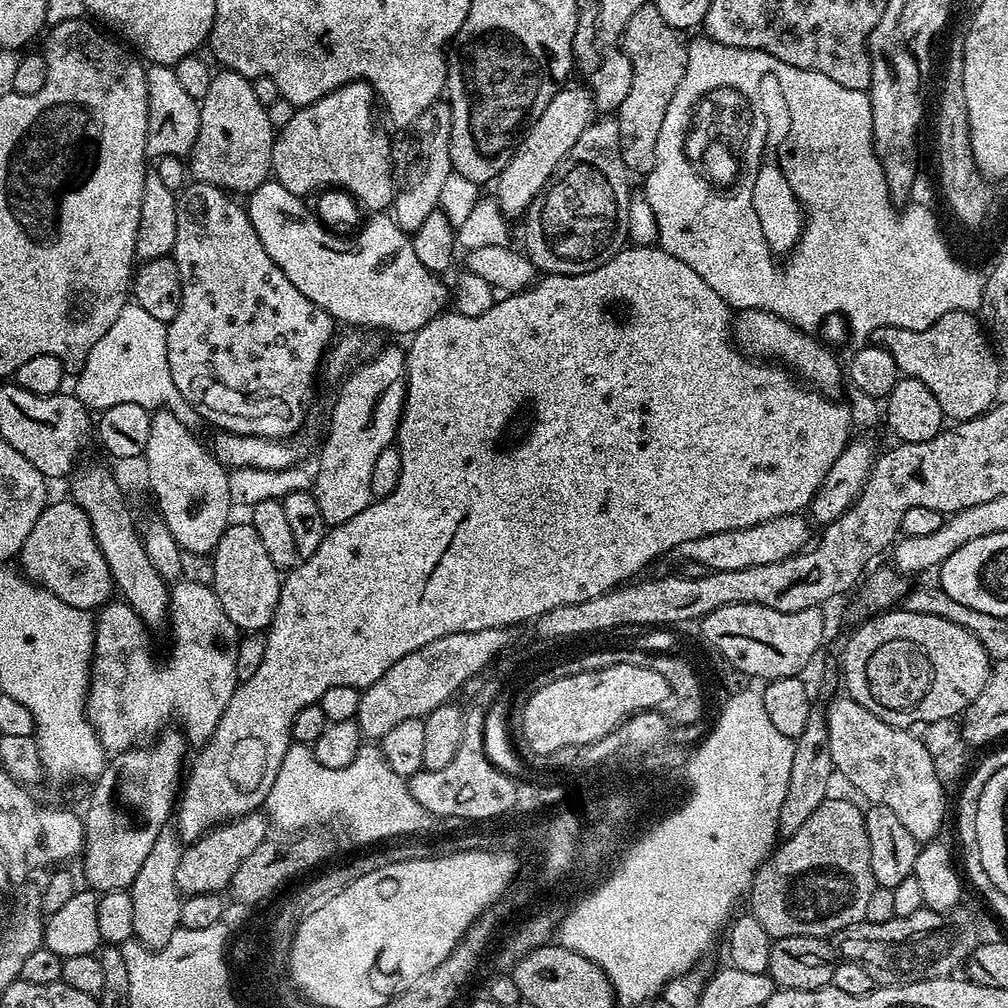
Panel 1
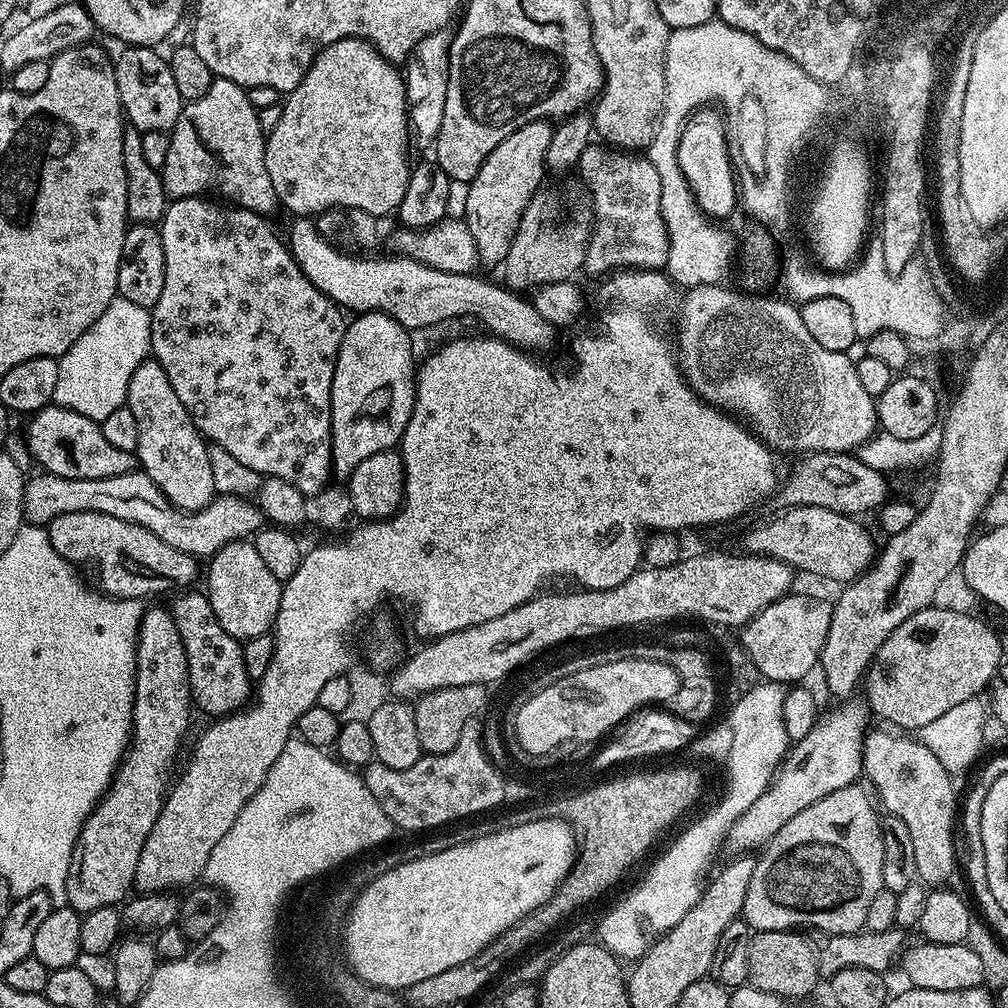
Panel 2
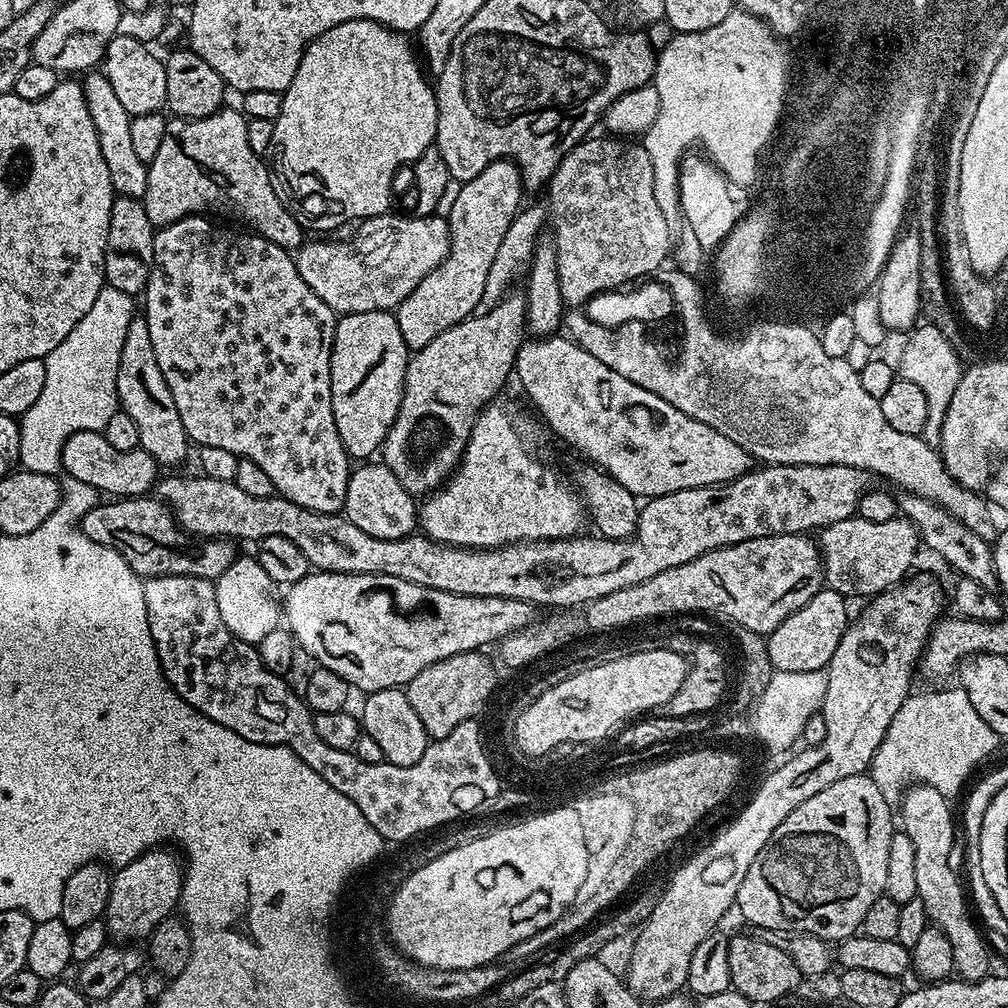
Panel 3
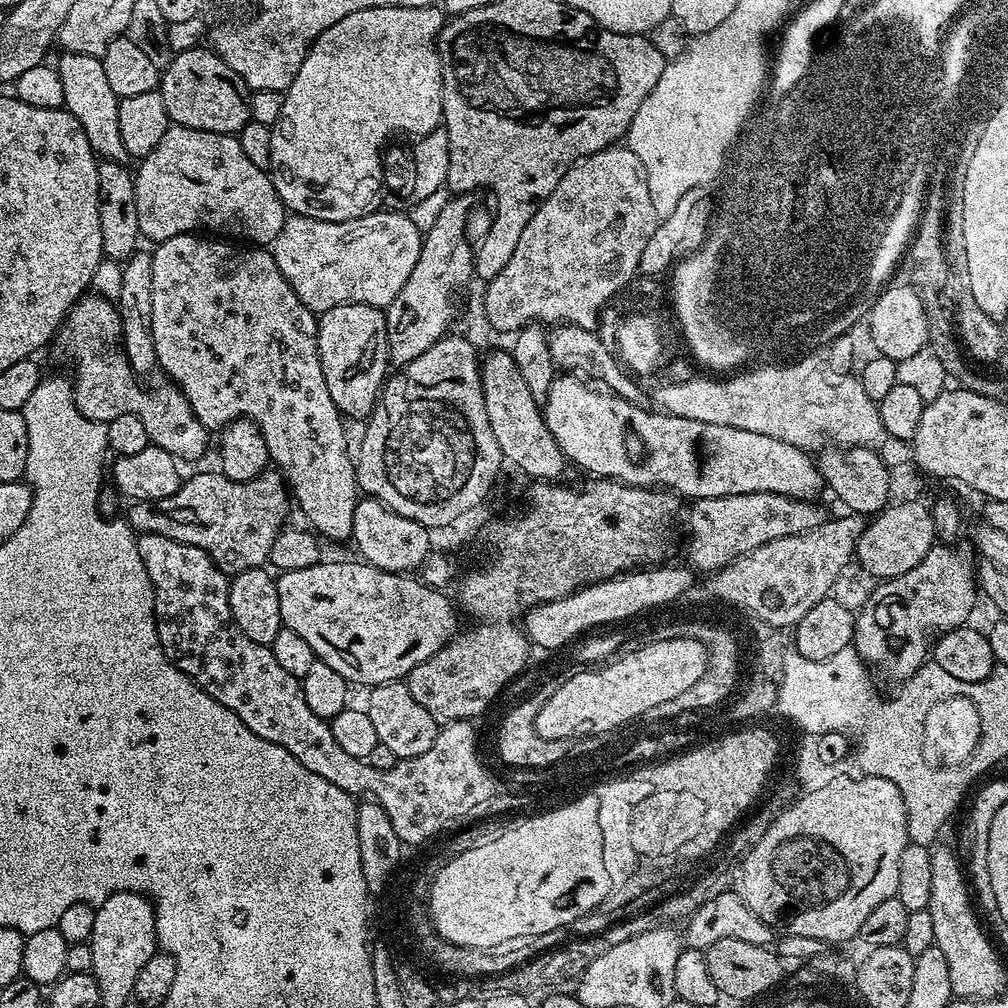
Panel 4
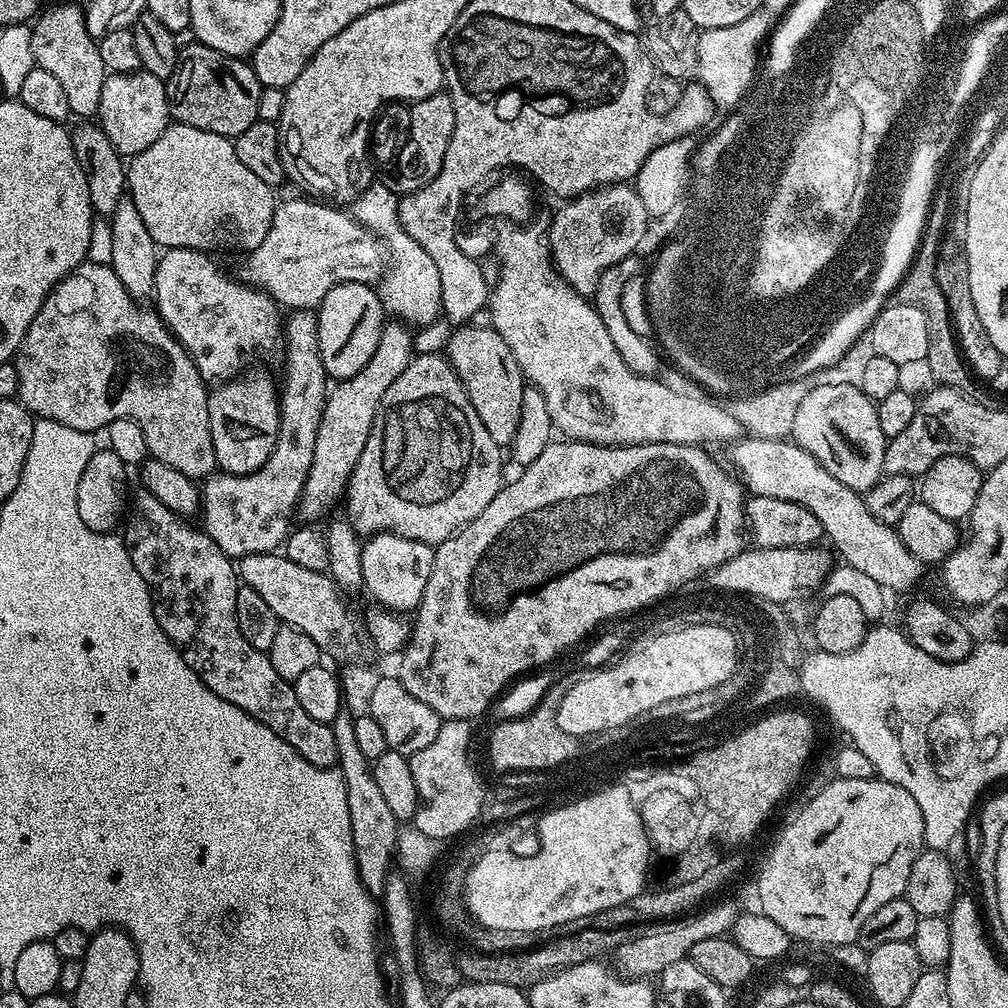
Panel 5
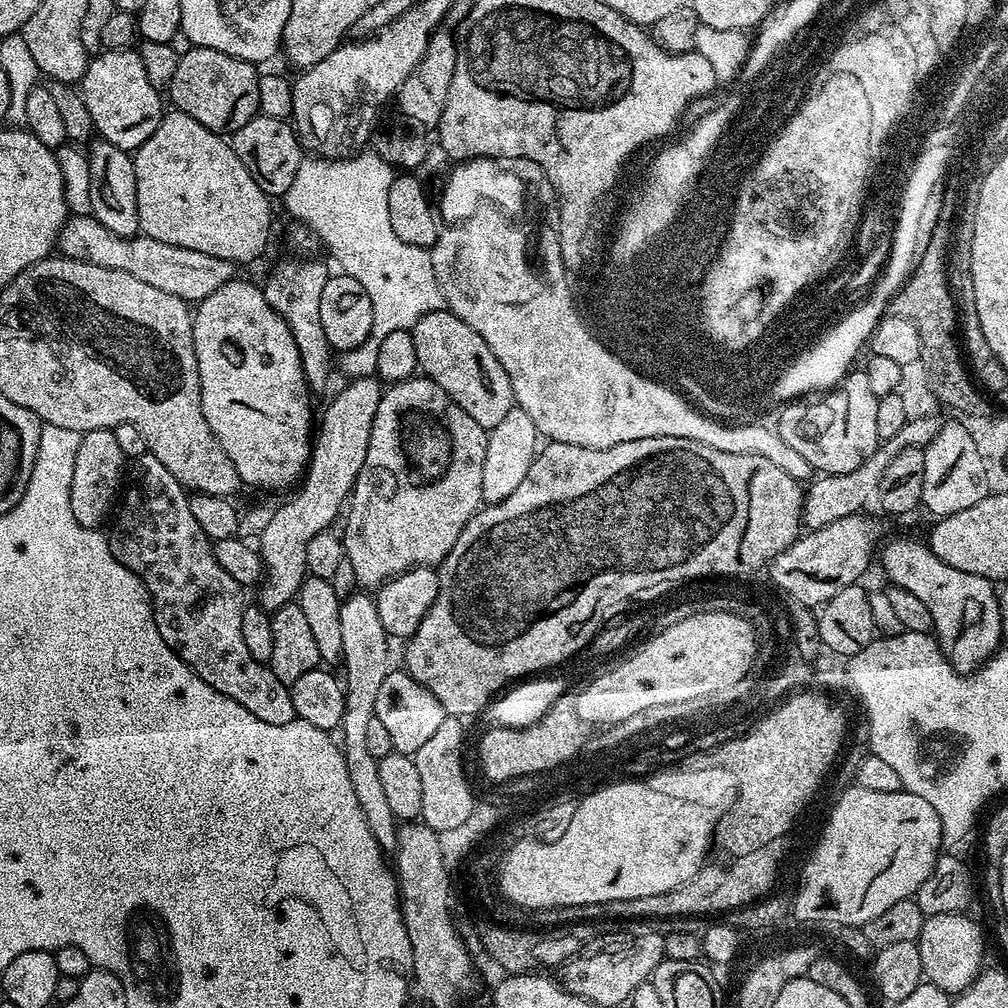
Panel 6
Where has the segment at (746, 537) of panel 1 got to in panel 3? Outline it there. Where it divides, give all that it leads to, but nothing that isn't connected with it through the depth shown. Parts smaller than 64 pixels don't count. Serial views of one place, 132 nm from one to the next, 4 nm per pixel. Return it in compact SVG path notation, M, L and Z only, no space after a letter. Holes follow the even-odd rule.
M855 514L823 529L818 536L818 547L824 558L827 587L845 598L871 598L896 587L913 571L912 563L922 543L915 525L900 514L890 522L870 522Z

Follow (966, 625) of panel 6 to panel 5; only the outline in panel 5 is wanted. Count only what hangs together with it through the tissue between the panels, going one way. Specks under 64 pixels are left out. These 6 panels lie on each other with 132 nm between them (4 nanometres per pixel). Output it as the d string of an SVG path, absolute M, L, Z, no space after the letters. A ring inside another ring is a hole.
M753 435L735 441L730 451L732 464L736 467L735 475L752 496L782 498L786 502L798 502L798 506L810 510L810 514L818 518L835 555L845 565L874 578L883 589L904 592L914 587L920 575L926 572L925 565L906 550L895 527L878 522L874 514L870 514L861 493L850 490L846 482L838 482L838 478L834 478L814 454L802 450L791 439Z

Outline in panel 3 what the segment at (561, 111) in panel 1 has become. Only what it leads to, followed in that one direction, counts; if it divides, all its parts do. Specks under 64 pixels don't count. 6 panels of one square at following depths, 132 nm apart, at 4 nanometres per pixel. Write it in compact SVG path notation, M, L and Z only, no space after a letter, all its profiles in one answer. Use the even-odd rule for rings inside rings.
M510 160L490 162L482 174L474 174L474 178L461 183L458 198L446 217L450 234L446 258L414 286L411 294L394 310L398 330L402 330L408 349L424 348L434 342L438 334L461 324L476 312L482 290L486 290L486 277L490 275L494 254L498 254L498 246L502 246L510 222L514 222L517 212L521 211L520 195L525 192L520 168Z

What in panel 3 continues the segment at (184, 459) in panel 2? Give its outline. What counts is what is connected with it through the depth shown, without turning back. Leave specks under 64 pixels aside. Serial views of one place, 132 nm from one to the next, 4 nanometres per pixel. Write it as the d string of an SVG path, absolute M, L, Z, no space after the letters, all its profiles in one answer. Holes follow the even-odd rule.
M140 314L133 315L126 342L122 344L116 393L120 408L130 414L138 426L140 447L147 450L157 464L180 464L187 458L190 441L182 426L182 418L178 418L178 406L174 406L174 398L170 398L170 386L166 386L166 378L162 378L162 370L158 367L154 345L150 343L150 326Z

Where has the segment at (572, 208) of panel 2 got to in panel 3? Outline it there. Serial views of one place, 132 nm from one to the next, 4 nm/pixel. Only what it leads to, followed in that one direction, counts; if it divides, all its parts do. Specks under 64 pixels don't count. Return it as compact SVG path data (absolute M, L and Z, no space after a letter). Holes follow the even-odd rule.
M515 292L497 302L494 310L481 312L463 320L461 324L450 326L450 330L438 334L434 342L411 353L404 379L402 402L398 406L398 418L394 418L394 426L390 426L390 434L386 434L382 449L383 464L395 474L398 482L402 482L402 486L406 486L410 495L417 498L427 497L451 477L464 456L474 422L499 397L496 395L503 390L508 376L510 380L513 375L516 355L526 332L525 293Z

